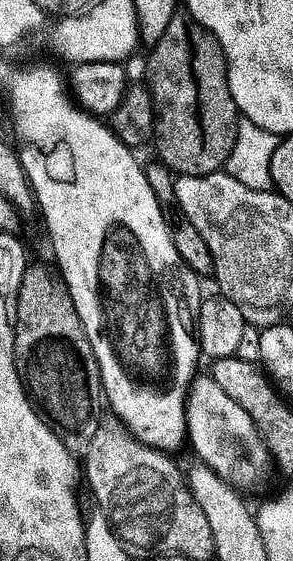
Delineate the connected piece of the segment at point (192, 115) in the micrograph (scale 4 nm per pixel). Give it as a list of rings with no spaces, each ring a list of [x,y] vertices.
[[[176,18],[169,22],[165,38],[161,38],[161,42],[157,42],[150,52],[146,83],[155,99],[157,136],[158,139],[163,139],[159,144],[158,159],[179,176],[212,176],[214,172],[224,171],[231,150],[235,147],[241,113],[229,90],[227,60],[224,59],[215,37],[190,19]]]

